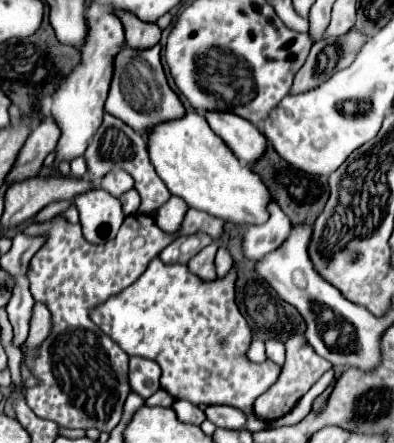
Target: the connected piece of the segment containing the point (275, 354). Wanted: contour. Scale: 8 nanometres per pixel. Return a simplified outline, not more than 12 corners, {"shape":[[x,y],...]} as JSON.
{"shape":[[266,340],[266,356],[274,364],[284,364],[284,344]]}

